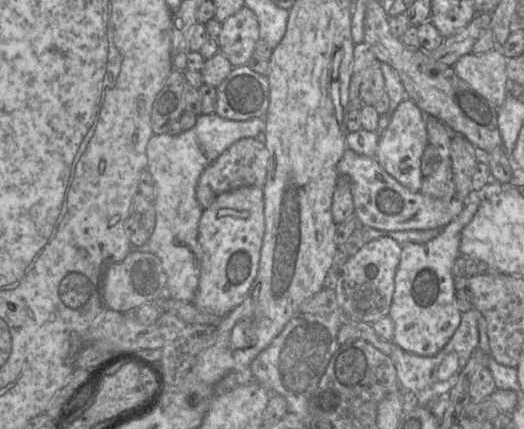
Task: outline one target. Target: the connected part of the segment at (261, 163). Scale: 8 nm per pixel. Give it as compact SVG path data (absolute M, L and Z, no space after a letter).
M242 138L232 143L200 175L196 185L196 198L204 209L221 193L243 186L262 187L267 174L268 151L255 138Z

